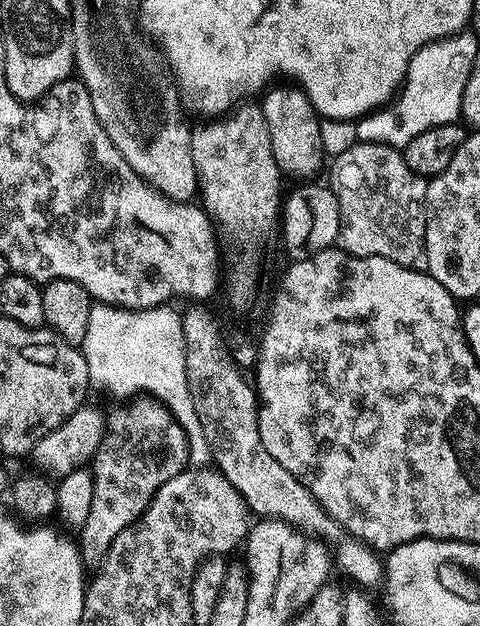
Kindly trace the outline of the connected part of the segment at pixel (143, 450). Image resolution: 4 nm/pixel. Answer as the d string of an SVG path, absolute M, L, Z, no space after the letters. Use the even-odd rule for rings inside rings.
M148 404L142 409L129 409L114 421L112 418L103 443L92 459L95 496L91 499L91 512L79 529L81 559L90 566L100 565L115 535L137 521L159 487L163 487L167 479L175 479L175 475L186 472L190 462L183 429L160 404Z

